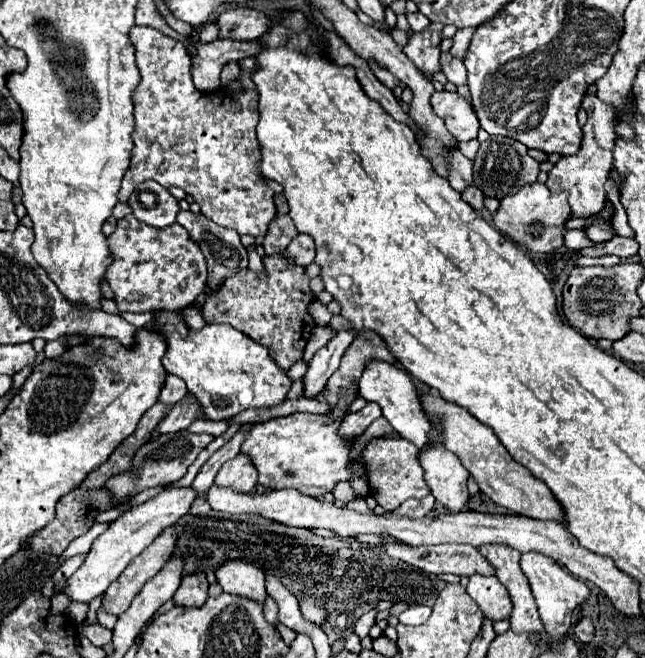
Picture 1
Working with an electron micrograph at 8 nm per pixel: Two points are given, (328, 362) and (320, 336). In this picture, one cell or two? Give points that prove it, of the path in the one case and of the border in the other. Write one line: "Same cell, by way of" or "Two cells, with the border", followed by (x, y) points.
Two cells, with the border (308, 366), (314, 354), (328, 344), (337, 332)

